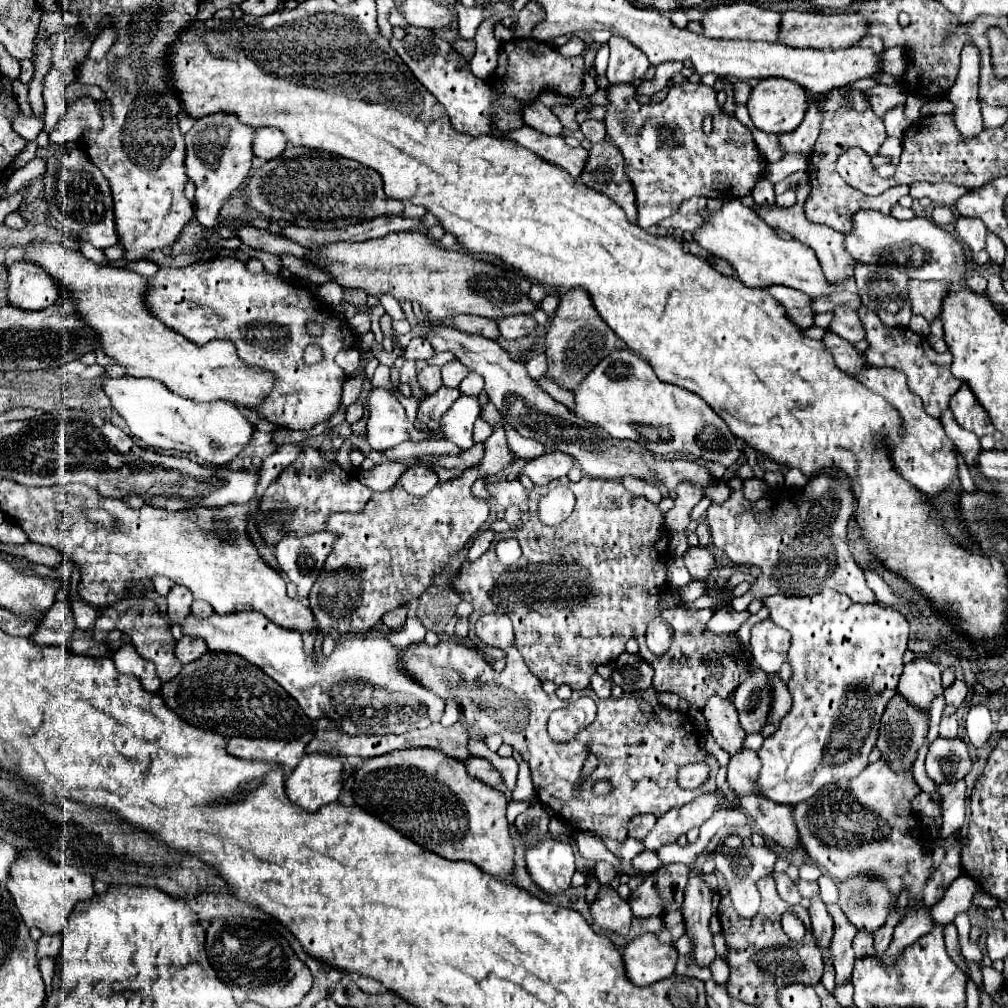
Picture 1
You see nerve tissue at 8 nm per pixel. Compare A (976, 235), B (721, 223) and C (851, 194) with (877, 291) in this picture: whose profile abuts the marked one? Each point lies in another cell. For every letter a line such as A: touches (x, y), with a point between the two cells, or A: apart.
A: apart
B: touches (855, 284)
C: apart

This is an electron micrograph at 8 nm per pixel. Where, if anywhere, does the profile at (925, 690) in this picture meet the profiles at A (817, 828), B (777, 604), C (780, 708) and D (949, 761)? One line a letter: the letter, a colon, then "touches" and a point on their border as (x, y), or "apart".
A: touches (931, 700)
B: touches (898, 677)
C: apart
D: apart

